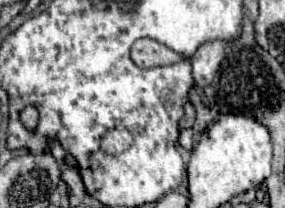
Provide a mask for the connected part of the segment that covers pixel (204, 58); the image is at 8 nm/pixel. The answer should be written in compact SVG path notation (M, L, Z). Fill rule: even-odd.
M214 40L214 42L200 46L194 52L194 56L190 56L192 74L194 74L194 82L198 88L206 88L208 84L212 84L214 74L218 72L220 62L224 60L224 48L226 44L222 40Z

